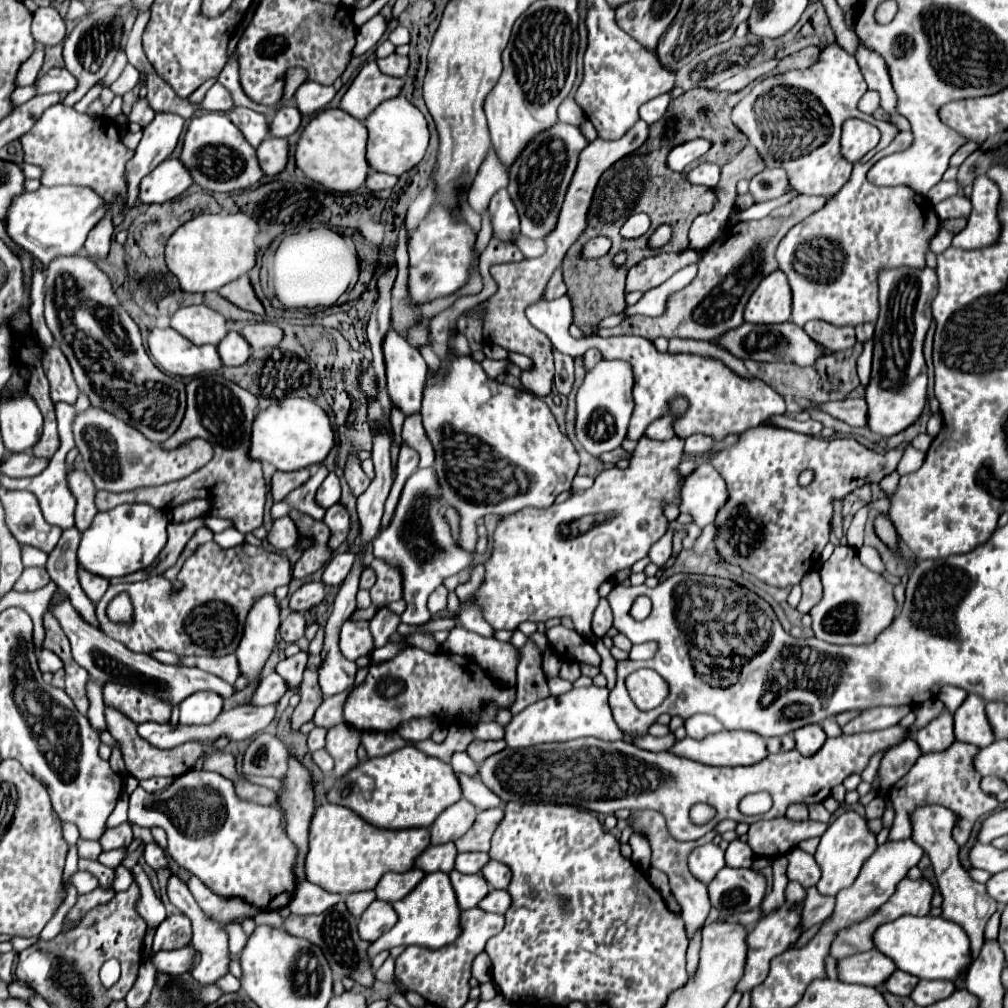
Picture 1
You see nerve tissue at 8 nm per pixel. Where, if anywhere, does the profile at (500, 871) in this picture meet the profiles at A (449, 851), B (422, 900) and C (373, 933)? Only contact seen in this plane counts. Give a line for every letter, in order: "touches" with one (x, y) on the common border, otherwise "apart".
A: apart
B: apart
C: apart

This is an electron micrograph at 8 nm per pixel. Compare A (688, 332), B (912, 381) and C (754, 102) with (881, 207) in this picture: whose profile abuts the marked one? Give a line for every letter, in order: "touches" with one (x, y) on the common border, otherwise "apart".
A: touches (792, 227)
B: touches (877, 282)
C: touches (844, 183)

